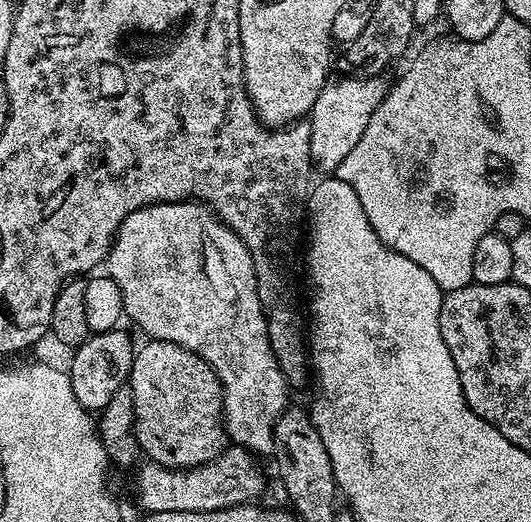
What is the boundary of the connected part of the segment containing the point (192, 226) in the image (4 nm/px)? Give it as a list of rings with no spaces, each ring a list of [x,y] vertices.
[[[152,202],[150,206],[141,208],[129,216],[121,224],[121,228],[115,234],[115,242],[107,254],[105,263],[106,277],[112,278],[121,288],[121,300],[123,301],[123,313],[128,319],[132,318],[141,329],[147,333],[148,339],[157,342],[172,342],[205,360],[213,368],[213,372],[219,377],[219,383],[223,385],[223,426],[225,434],[234,445],[243,447],[244,450],[267,454],[276,449],[275,425],[288,409],[287,393],[289,387],[281,368],[277,364],[277,356],[273,356],[273,348],[267,331],[267,317],[263,314],[263,305],[257,292],[257,278],[255,277],[255,265],[251,259],[249,248],[238,238],[233,231],[219,219],[212,210],[207,209],[202,202]]]

